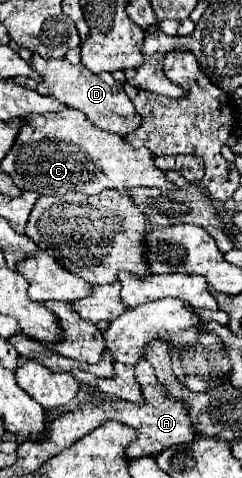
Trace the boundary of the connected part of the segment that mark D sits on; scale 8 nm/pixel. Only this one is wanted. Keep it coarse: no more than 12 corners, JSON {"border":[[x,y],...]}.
{"border":[[32,54],[34,90],[84,112],[100,130],[140,126],[110,72]]}

